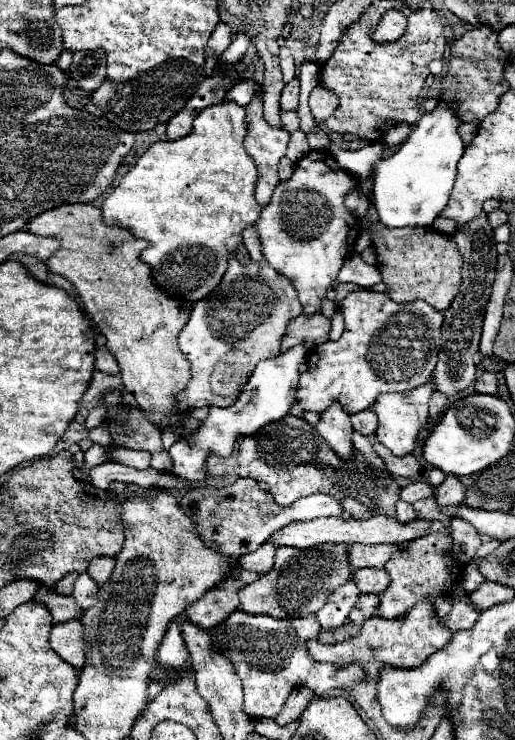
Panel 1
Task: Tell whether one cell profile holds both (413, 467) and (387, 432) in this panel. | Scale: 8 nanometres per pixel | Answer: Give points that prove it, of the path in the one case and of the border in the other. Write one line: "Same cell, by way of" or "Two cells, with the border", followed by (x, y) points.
Two cells, with the border (377, 438), (387, 449), (391, 450), (391, 453), (399, 457), (407, 455), (407, 453), (413, 454)

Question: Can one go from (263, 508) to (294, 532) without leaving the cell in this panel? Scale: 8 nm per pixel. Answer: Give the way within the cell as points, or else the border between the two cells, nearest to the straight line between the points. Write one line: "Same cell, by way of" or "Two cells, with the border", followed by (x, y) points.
Two cells, with the border (235, 561), (239, 557), (254, 553), (273, 533), (279, 532), (279, 529), (293, 521), (304, 521), (321, 517), (341, 517)

